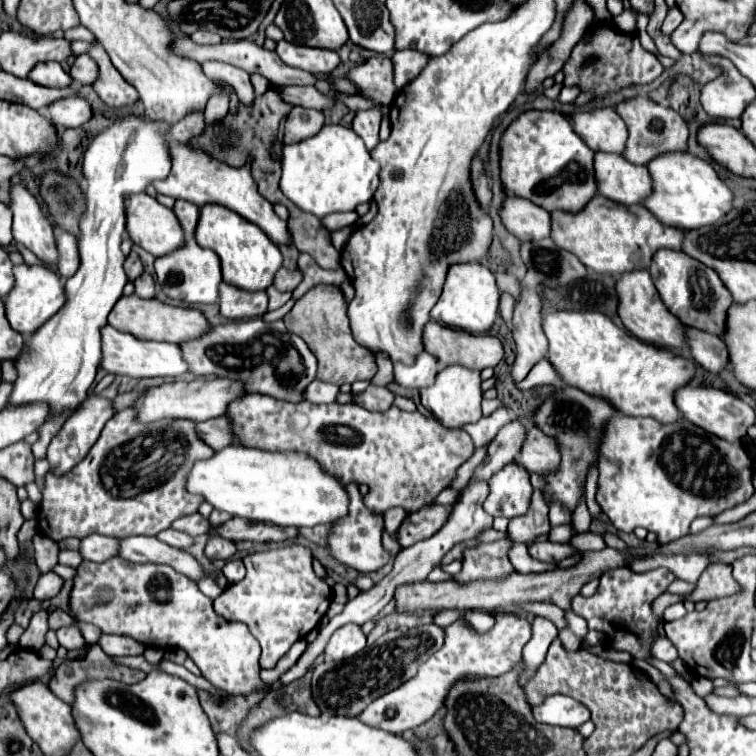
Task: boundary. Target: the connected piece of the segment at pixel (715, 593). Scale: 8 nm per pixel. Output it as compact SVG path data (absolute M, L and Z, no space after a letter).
M714 563L704 569L700 575L696 589L686 597L690 601L710 601L716 597L728 597L734 595L734 591L740 591L740 585L732 577L732 567L724 563Z

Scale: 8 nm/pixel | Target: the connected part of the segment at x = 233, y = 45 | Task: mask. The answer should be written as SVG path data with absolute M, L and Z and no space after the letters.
M176 37L174 43L172 43L172 51L178 53L178 55L184 55L184 57L190 57L190 59L196 59L198 63L204 63L208 59L216 59L216 61L224 61L224 63L230 63L234 67L240 67L240 69L246 69L250 75L252 73L260 73L264 75L272 85L314 85L318 81L318 77L314 77L312 73L308 71L302 71L302 69L296 69L296 67L288 67L274 51L268 51L264 47L258 47L256 43L252 41L222 41L218 45L196 45L194 41L190 39L184 39L184 37Z

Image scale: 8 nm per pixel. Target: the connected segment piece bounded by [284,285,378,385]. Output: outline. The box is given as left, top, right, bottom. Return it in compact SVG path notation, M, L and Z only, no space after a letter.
M316 285L312 287L304 297L300 297L294 305L294 309L284 317L284 323L290 333L300 335L308 349L316 355L318 359L318 373L316 377L334 383L334 385L344 385L344 383L354 383L354 381L370 381L378 367L374 353L368 351L366 347L358 345L350 333L348 325L348 303L336 285Z

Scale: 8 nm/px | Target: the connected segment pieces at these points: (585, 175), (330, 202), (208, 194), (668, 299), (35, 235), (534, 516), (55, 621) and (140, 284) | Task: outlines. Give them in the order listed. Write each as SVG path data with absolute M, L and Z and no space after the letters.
M524 111L500 139L500 181L506 195L536 203L546 211L580 211L596 195L592 167L594 151L572 131L570 121L558 111Z
M324 125L322 131L318 131L314 137L284 147L280 189L302 211L312 213L316 217L324 217L324 215L340 213L340 211L354 211L356 205L368 203L374 197L374 191L378 187L378 181L380 181L378 173L380 173L380 165L370 157L370 153L364 147L362 139L350 127Z
M170 141L170 159L172 159L172 169L170 169L168 177L152 183L158 193L196 203L198 207L202 207L206 203L224 205L224 207L236 211L238 215L242 215L244 219L248 219L250 223L258 225L276 245L290 241L290 231L288 231L286 221L282 221L274 213L272 203L268 203L258 193L256 181L252 179L251 175L252 157L247 159L243 167L228 167L226 163L212 159L212 155L204 155L202 151L196 151L196 147L188 147L188 143Z
M656 251L650 265L652 281L660 293L660 299L668 307L672 315L676 315L684 325L722 335L726 327L726 311L732 305L732 295L722 285L720 277L714 269L702 265L700 261L692 259L684 251Z
M4 183L4 187L12 193L10 209L14 213L14 241L28 247L44 263L44 267L56 269L56 259L60 259L60 255L56 251L54 231L36 197L32 197L22 183Z
M534 491L530 511L522 517L510 519L508 537L514 543L524 543L524 545L530 547L540 535L548 535L550 529L552 527L550 527L550 521L548 521L548 503L546 503L546 499L542 497L540 491Z
M54 609L50 613L48 623L50 623L50 629L60 629L60 627L66 627L66 625L76 623L76 619L68 611L64 611L64 609Z
M142 273L136 281L136 295L142 299L154 299L156 297L156 285L154 285L154 277L150 273Z

